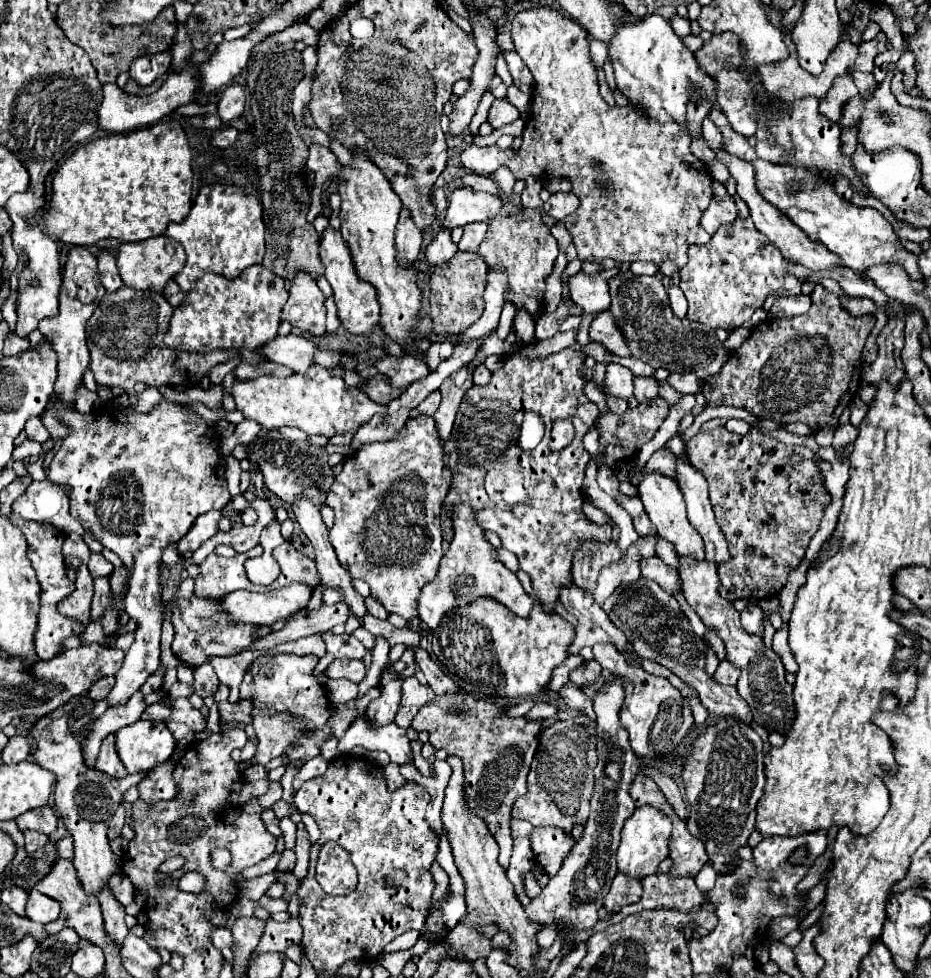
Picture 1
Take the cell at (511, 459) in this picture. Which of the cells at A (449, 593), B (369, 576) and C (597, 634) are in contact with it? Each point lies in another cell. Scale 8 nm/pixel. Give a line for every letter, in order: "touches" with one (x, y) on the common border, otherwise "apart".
A: touches (472, 509)
B: touches (450, 473)
C: touches (561, 589)

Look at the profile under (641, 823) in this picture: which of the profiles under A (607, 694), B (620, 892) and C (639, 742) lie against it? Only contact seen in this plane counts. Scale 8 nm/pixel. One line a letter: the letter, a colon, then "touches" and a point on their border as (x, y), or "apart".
A: touches (620, 837)
B: touches (628, 876)
C: apart

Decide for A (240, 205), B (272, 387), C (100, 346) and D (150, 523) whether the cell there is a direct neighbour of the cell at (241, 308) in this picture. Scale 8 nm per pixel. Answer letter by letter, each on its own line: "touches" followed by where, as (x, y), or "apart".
A: touches (222, 275)
B: apart
C: touches (168, 324)
D: apart

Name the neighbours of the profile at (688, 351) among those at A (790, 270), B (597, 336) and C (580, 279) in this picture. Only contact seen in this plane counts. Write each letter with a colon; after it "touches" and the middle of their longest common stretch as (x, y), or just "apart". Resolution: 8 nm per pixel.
A: touches (700, 324)
B: touches (620, 330)
C: touches (608, 288)

